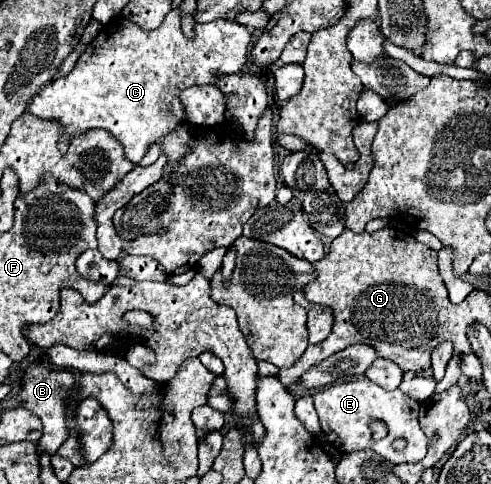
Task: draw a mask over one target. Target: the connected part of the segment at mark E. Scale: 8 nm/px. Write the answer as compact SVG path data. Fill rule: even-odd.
M357 378L357 380L333 384L321 392L317 392L313 396L313 400L315 400L315 410L319 414L319 420L321 420L321 430L327 438L327 442L333 448L337 448L339 452L355 452L355 450L363 450L363 448L373 448L377 454L381 454L385 460L389 460L393 464L419 462L427 452L429 442L427 442L427 438L419 426L419 420L417 420L419 402L409 398L401 390L387 392L367 378ZM373 420L385 422L385 426L389 430L385 438L373 440L371 428L369 428L369 424ZM397 438L405 440L403 450L393 448L393 442Z

